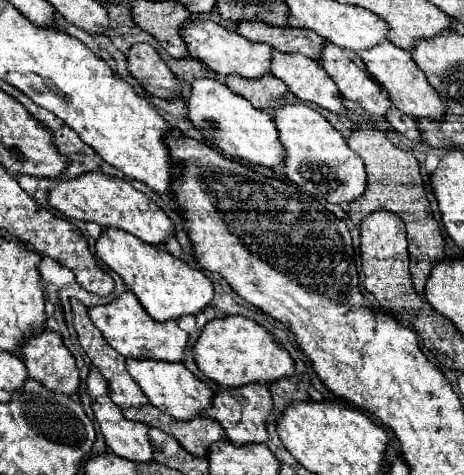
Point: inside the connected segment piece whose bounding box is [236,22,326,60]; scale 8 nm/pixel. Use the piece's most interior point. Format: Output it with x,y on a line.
289,40

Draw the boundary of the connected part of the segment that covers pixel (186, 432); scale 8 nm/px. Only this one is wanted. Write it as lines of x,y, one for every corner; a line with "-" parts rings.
150,404
146,408
138,408
138,410
128,408
128,410
124,410
124,416
128,420
144,422
152,428
164,430
166,434
174,436
192,456
208,456
212,444
216,444
220,440
228,440
224,428
216,420
204,418
204,416
198,416
196,420
180,422

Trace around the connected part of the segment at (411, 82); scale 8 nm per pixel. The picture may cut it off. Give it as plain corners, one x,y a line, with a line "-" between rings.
384,42
368,52
360,52
358,56
364,60
368,74
374,76
374,80
378,80
388,90
394,106
400,108
400,112
404,112
416,120
436,120
436,122
440,122
446,116
446,104
442,102
440,94
436,94
436,90
432,90
430,82
426,80
424,72
416,66
410,52
396,48
392,42

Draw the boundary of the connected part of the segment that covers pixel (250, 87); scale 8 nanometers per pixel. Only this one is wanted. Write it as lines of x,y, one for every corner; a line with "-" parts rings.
266,74
262,76
260,80
246,80
242,76
226,76
226,86
244,96
252,106
260,108
260,110
268,110
272,106
276,106
276,102
280,102
280,98
286,94
286,84
272,76
272,74

